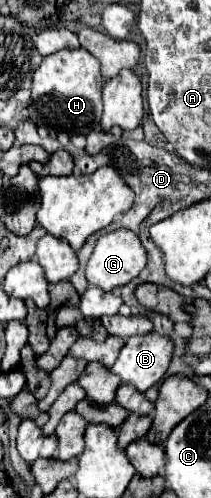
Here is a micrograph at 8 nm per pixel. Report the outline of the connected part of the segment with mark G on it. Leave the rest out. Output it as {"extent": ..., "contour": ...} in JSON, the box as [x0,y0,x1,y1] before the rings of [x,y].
{"extent":[85,229,147,291],"contour":[[[117,229],[113,233],[107,233],[103,237],[97,239],[95,249],[87,261],[87,269],[85,269],[85,277],[89,281],[89,285],[101,287],[103,291],[113,291],[117,287],[127,285],[131,279],[135,279],[141,269],[147,265],[147,253],[139,241],[139,237],[127,229]]]}

